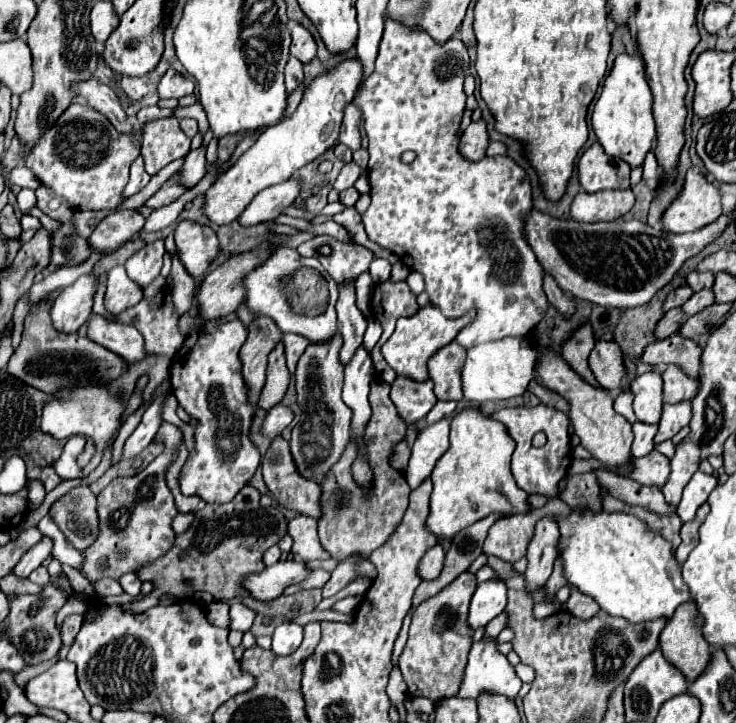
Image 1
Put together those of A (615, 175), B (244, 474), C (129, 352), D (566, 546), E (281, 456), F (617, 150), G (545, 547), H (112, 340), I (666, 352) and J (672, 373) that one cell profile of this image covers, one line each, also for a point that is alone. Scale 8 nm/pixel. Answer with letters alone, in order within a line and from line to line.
A
B
C H
D
E
F
G
I
J

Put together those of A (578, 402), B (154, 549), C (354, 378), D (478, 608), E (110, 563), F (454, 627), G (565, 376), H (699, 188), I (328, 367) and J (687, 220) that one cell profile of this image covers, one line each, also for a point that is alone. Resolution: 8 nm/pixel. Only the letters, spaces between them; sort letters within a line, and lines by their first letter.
A G
B E
C
D
F
H J
I

